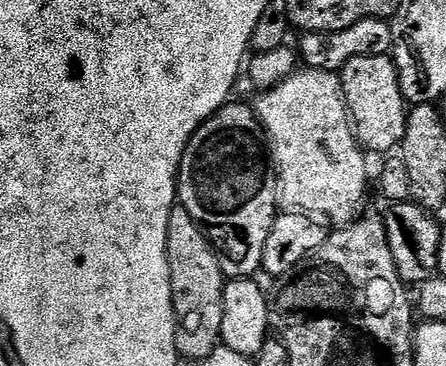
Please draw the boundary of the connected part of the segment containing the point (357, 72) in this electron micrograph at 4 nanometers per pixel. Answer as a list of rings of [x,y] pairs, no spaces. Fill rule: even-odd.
[[[362,55],[358,59],[350,59],[350,63],[346,63],[340,73],[340,82],[344,88],[344,102],[348,104],[348,115],[360,148],[369,154],[387,154],[395,150],[402,135],[406,135],[409,106],[400,90],[398,71],[391,56]]]

